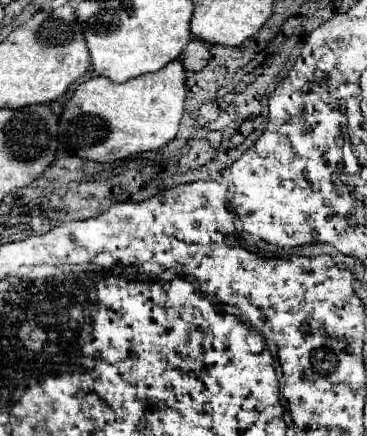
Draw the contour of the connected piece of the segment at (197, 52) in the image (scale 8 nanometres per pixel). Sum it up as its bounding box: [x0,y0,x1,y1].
[180,39,210,73]

